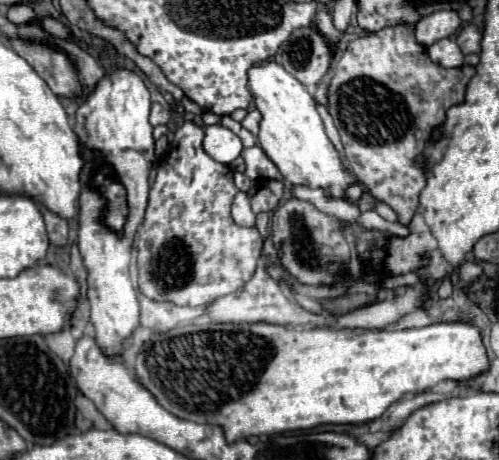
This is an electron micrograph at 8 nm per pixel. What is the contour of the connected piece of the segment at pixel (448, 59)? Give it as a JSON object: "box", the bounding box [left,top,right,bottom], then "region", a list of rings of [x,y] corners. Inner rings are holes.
{"box":[428,38,464,68],"region":[[[444,38],[444,40],[434,42],[428,48],[428,54],[436,64],[440,64],[444,68],[458,68],[464,64],[464,54],[460,52],[458,44],[452,38]]]}

